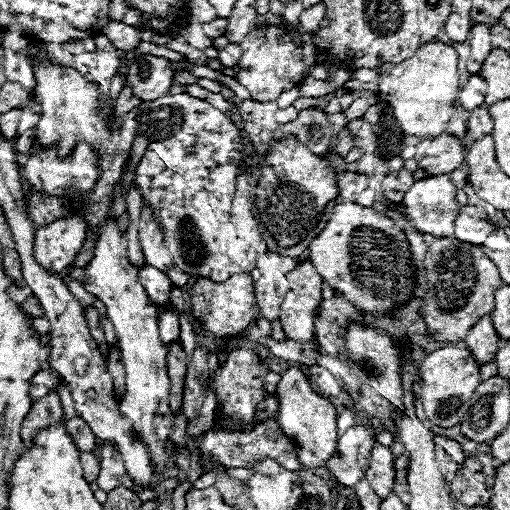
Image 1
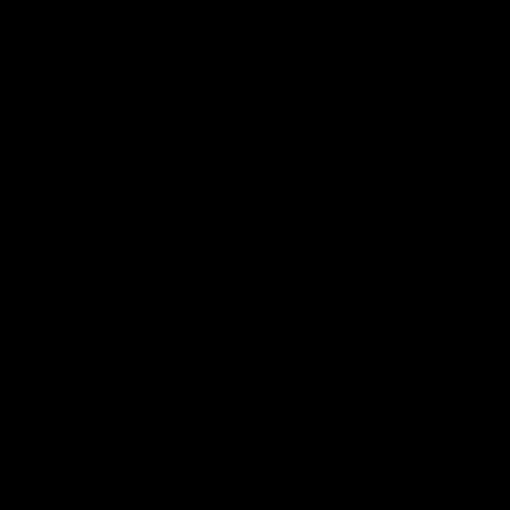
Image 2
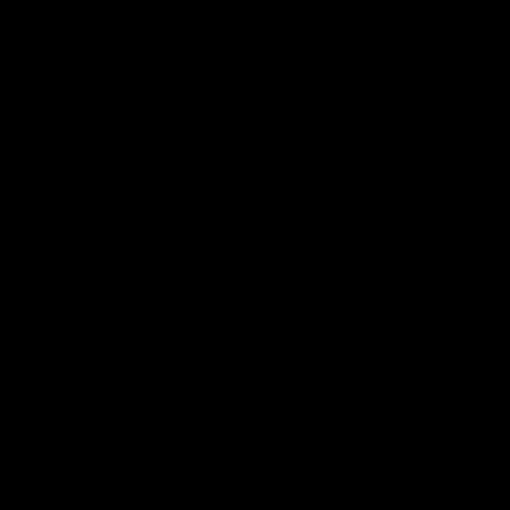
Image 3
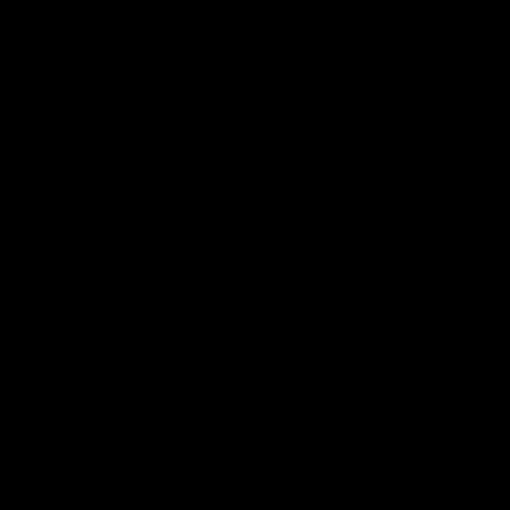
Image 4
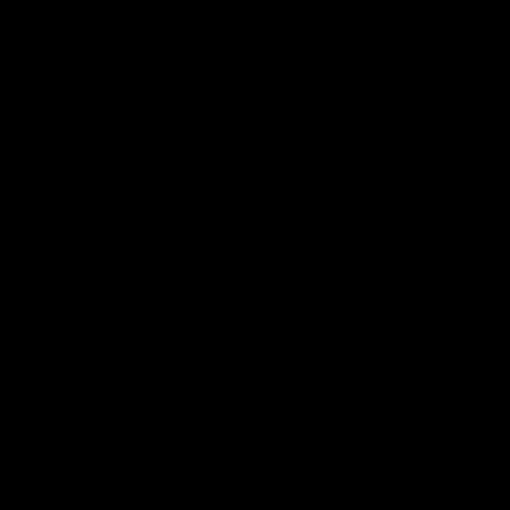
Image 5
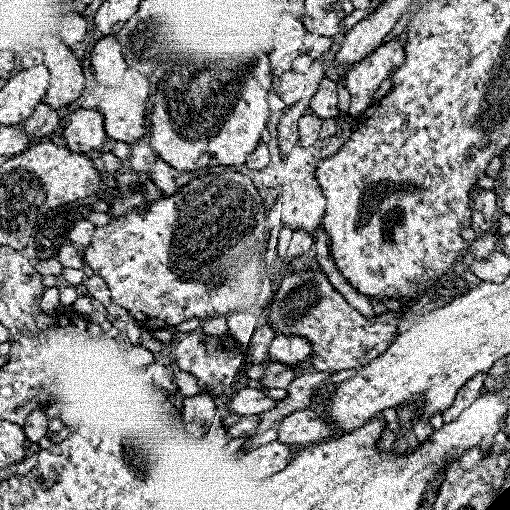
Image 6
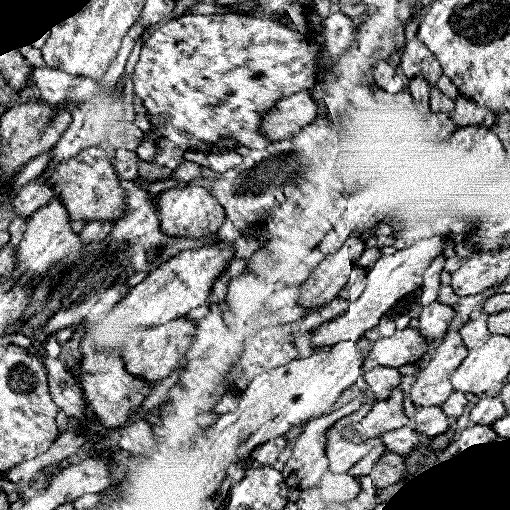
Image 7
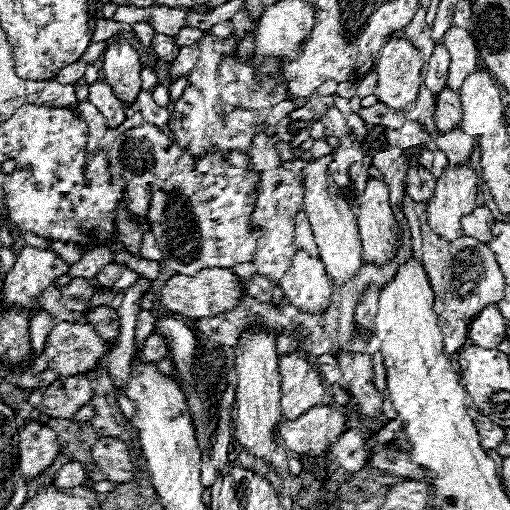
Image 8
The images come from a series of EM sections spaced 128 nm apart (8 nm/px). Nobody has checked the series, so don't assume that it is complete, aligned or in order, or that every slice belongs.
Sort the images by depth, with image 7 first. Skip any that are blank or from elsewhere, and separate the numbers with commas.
7, 8, 1, 6

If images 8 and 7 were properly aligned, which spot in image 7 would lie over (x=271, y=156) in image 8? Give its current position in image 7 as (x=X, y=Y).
(x=366, y=217)

